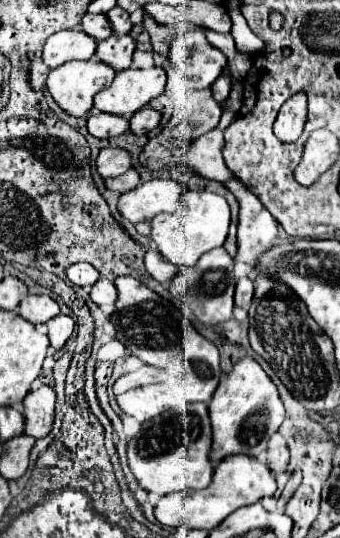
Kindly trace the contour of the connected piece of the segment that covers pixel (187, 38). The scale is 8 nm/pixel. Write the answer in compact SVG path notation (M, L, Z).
M204 29L174 38L169 50L171 66L179 74L201 82L201 88L209 88L221 76L227 56L207 42Z

